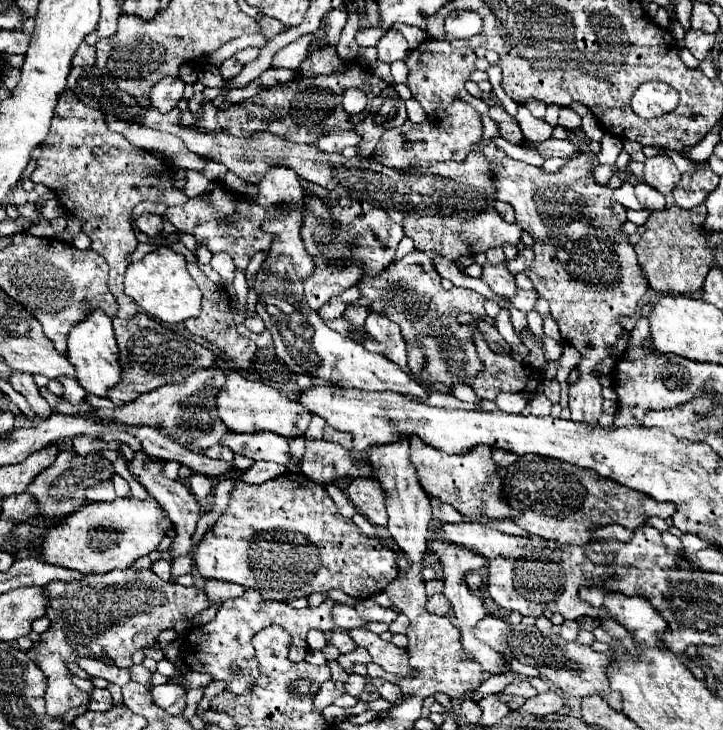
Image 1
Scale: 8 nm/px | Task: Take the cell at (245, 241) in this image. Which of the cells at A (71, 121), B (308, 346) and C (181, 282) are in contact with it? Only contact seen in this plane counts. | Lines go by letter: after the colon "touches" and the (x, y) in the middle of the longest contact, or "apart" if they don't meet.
A: touches (179, 205)
B: touches (263, 221)
C: apart

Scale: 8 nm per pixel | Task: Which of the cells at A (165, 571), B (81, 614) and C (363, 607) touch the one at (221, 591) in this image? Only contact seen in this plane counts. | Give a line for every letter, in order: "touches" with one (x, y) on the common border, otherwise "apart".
A: apart
B: touches (206, 595)
C: apart

